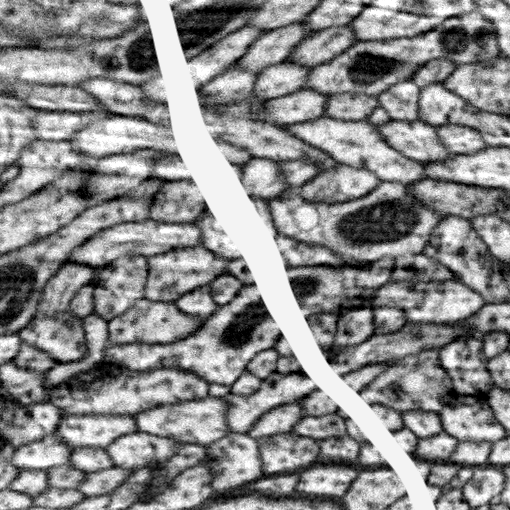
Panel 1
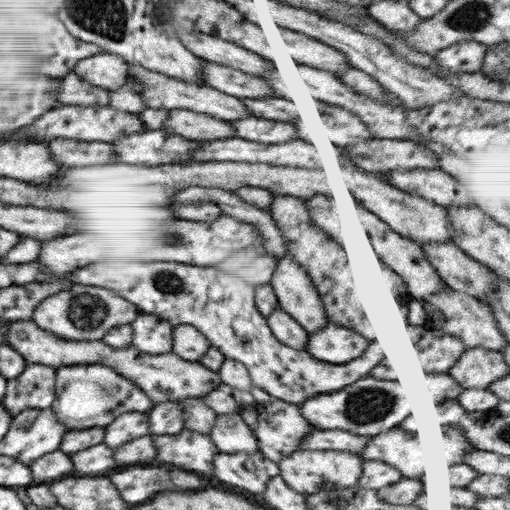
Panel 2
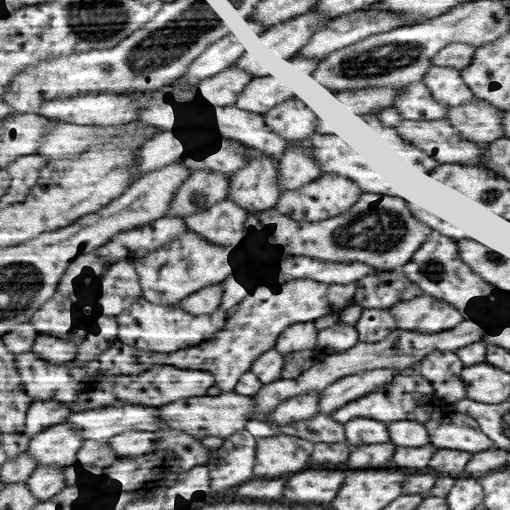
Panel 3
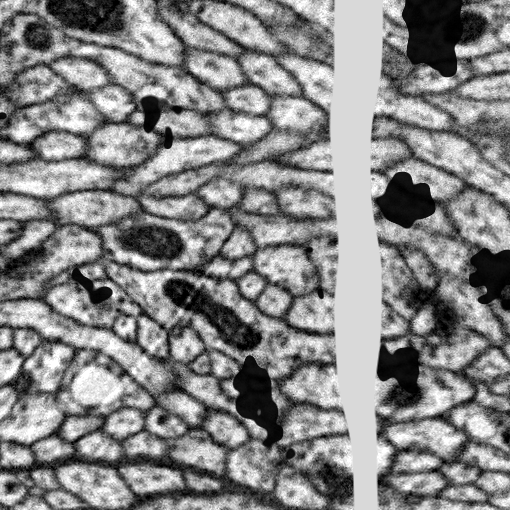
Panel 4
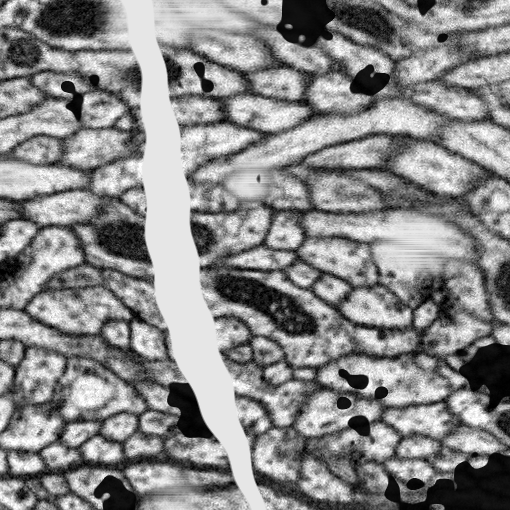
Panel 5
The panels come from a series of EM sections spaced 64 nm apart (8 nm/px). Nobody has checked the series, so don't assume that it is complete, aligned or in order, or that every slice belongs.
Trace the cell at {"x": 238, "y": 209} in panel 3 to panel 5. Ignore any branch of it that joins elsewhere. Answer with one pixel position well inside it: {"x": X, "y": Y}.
{"x": 284, "y": 234}

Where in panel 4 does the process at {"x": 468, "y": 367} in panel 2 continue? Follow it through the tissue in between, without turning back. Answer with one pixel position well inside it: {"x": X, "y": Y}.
{"x": 489, "y": 366}

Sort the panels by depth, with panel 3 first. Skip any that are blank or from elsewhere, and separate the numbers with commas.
3, 1, 5, 4, 2

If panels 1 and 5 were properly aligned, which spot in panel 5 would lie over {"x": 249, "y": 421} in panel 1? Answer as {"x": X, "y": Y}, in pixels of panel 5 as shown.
{"x": 270, "y": 411}

